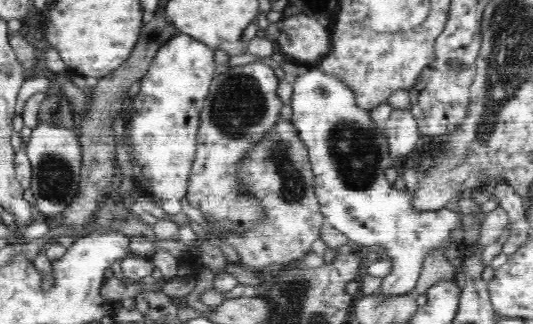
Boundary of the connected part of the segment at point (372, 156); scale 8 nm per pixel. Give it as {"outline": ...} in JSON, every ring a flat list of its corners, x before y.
{"outline":[[306,71,292,83,293,94,290,105,293,110,291,123,296,128,297,134,305,141,308,148,311,168,314,172,314,193,320,202,320,209,326,222,346,235,347,239,358,246,378,246,385,250,384,257,393,262,393,269,389,275,383,278,383,283,378,290,381,299,390,296,405,296,415,290,422,275,424,259,434,249,443,251,451,244,462,246,461,229,464,215,458,209,456,212,448,207,436,211,419,212,411,206,413,193,418,188,418,170,408,168,403,171,406,182,406,190,397,191,393,184,386,178,386,169,394,167,394,161,390,156,388,140,374,141,378,137,379,124,370,118,370,113,364,111,357,104,357,96,350,86,346,85,339,77,323,71]]}

